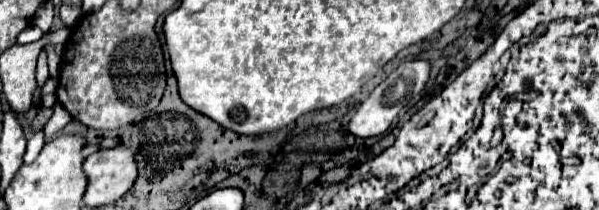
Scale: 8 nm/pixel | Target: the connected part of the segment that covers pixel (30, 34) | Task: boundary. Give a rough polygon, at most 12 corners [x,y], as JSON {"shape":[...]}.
{"shape":[[35,25],[25,27],[17,43],[31,43],[43,37],[43,31]]}

